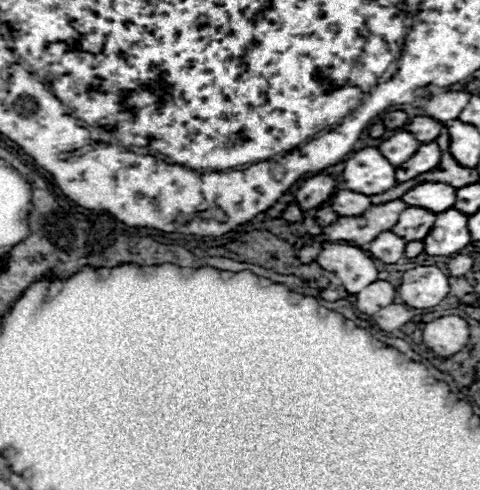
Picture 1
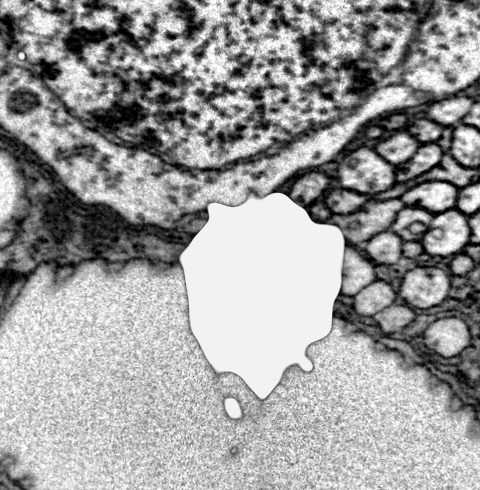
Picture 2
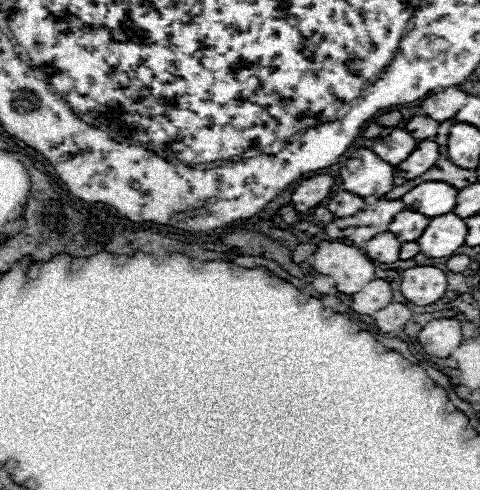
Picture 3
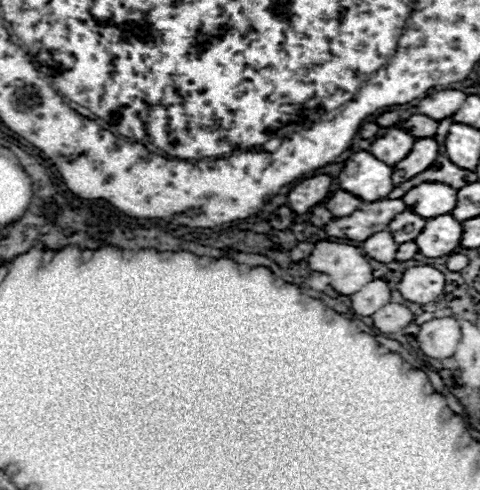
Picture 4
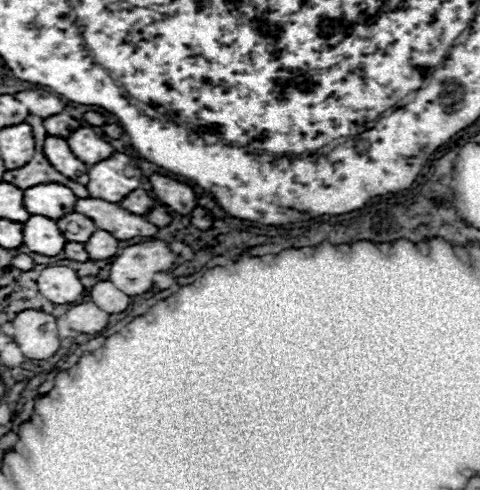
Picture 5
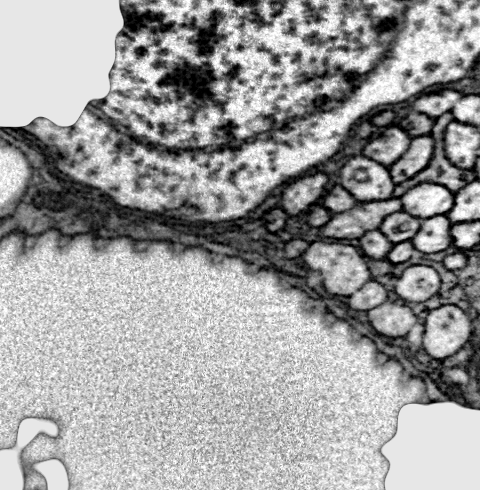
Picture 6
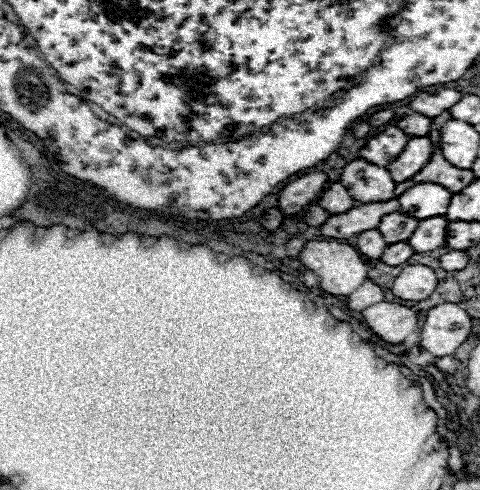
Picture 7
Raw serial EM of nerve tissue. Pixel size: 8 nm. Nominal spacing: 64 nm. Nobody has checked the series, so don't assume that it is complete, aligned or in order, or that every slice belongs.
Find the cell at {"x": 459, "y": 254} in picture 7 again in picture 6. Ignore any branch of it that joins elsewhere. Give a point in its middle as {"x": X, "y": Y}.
{"x": 455, "y": 262}

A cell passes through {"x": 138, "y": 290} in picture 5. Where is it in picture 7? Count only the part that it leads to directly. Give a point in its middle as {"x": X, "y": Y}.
{"x": 341, "y": 270}

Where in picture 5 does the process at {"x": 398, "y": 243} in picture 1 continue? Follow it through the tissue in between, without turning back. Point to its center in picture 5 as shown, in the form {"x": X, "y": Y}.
{"x": 102, "y": 246}

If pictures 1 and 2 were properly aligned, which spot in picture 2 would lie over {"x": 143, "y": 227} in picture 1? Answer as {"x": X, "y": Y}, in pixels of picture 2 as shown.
{"x": 147, "y": 228}

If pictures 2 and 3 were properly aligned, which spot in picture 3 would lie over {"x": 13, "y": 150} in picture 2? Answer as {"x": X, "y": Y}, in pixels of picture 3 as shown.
{"x": 13, "y": 153}

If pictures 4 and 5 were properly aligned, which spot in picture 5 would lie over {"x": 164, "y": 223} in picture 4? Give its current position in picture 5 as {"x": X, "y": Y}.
{"x": 315, "y": 223}

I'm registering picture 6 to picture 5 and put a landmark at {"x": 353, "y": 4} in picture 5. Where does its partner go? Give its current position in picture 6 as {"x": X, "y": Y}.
{"x": 126, "y": 4}

